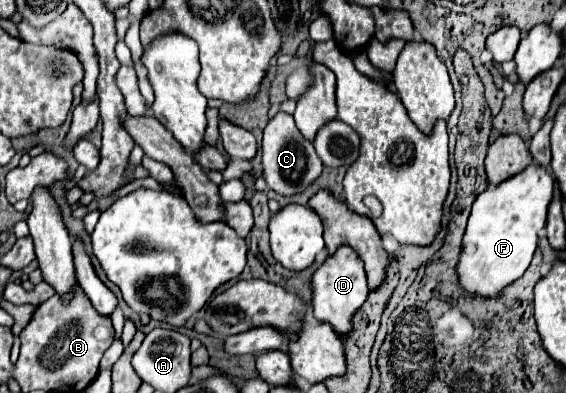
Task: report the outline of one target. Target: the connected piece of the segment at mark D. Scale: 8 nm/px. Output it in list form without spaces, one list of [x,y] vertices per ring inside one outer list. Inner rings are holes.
[[[339,248],[335,256],[329,256],[321,268],[313,274],[311,280],[313,286],[313,314],[319,322],[331,324],[331,328],[337,332],[339,338],[345,338],[353,332],[353,316],[355,312],[363,306],[363,302],[369,296],[365,272],[363,272],[363,262],[351,248]]]

